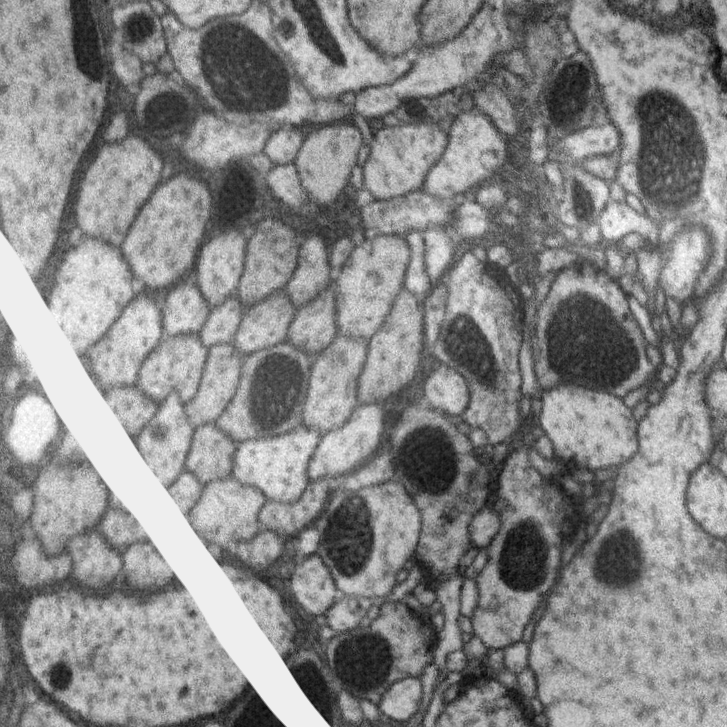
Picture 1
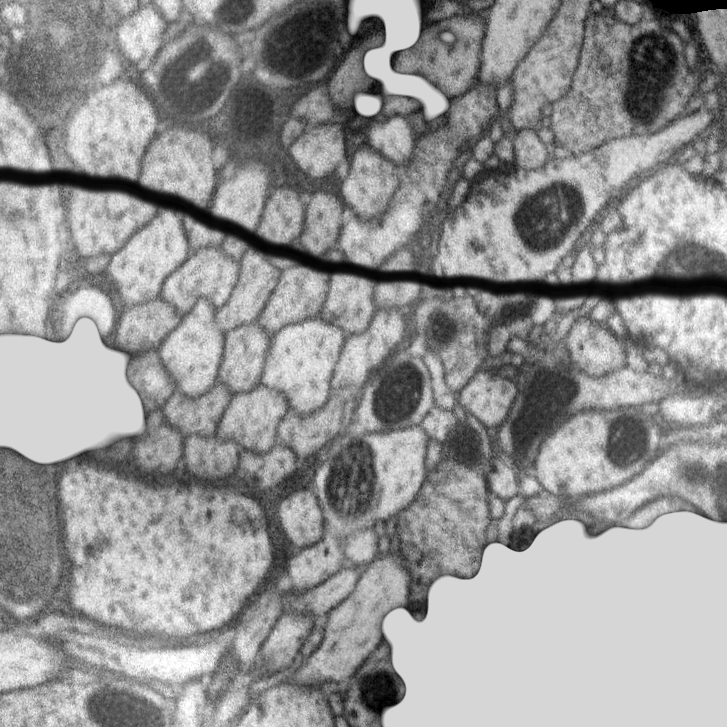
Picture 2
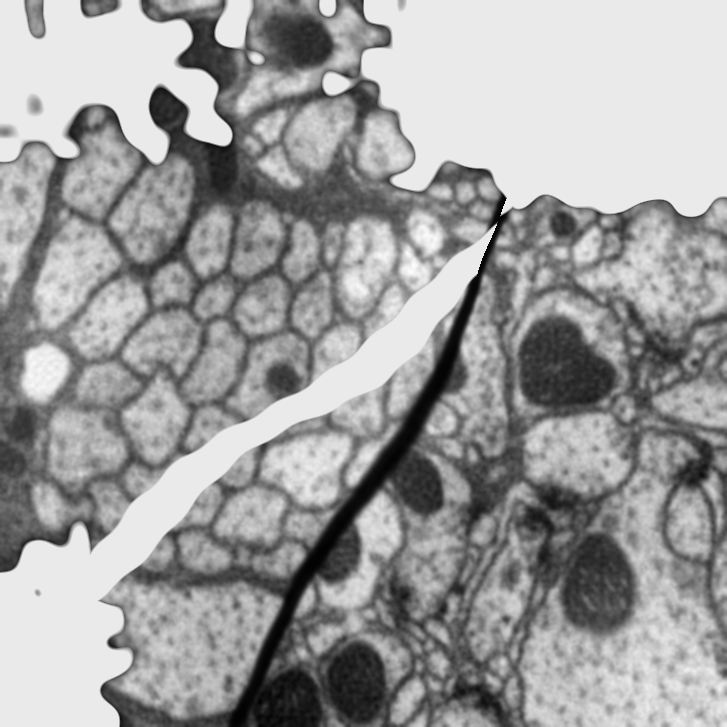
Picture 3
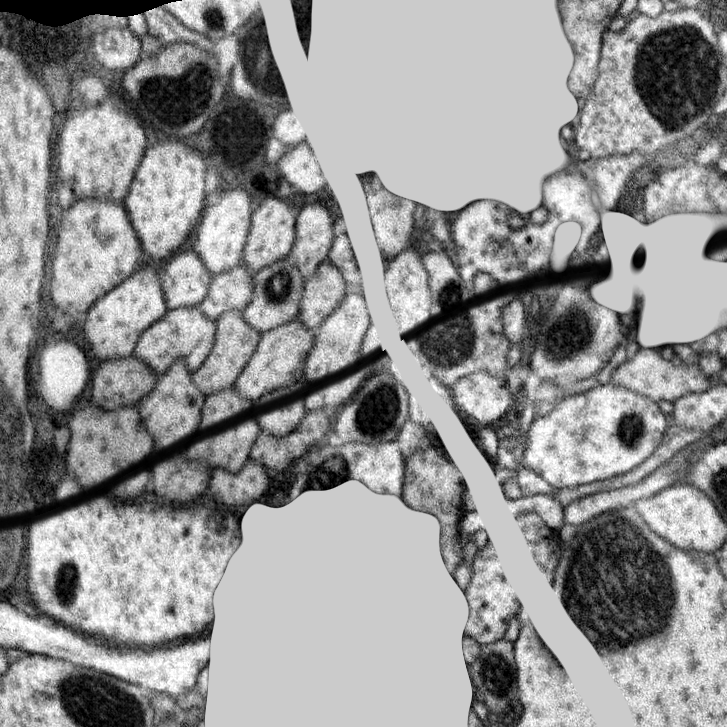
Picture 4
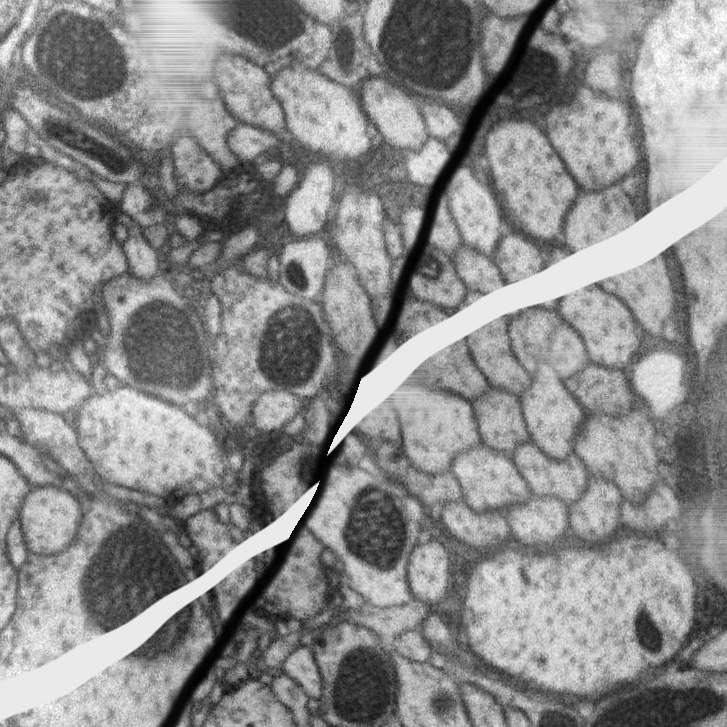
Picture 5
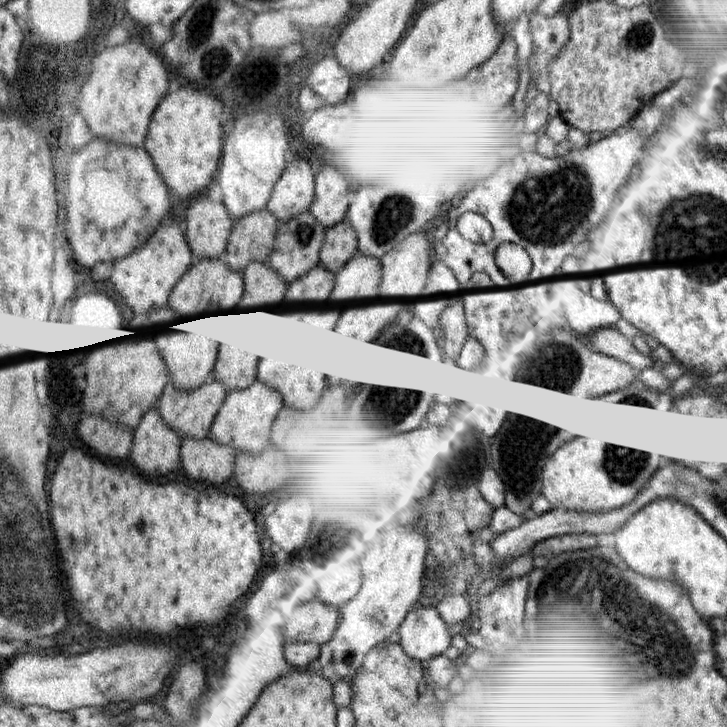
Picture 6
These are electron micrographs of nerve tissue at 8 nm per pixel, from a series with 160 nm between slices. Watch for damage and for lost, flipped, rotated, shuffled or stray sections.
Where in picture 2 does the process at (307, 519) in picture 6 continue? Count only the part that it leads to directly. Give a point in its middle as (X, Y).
(300, 517)

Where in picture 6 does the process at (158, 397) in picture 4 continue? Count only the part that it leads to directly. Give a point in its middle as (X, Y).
(190, 345)

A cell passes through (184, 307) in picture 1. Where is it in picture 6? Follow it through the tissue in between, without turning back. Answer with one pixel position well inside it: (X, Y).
(209, 224)

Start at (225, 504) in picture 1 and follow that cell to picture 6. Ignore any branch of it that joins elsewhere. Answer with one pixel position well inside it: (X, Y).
(245, 420)

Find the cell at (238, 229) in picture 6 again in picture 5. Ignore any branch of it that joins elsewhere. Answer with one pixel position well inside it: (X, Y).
(477, 273)

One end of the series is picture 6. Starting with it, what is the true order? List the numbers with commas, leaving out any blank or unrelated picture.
6, 2, 4, 5, 3, 1

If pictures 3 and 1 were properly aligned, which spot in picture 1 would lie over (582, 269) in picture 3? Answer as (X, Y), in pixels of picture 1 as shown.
(599, 252)

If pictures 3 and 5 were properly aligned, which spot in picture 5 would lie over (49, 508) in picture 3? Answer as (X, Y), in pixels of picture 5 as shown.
(671, 535)

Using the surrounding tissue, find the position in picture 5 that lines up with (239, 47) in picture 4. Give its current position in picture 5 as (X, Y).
(478, 23)

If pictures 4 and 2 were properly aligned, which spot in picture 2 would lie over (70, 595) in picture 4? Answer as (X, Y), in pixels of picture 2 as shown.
(89, 600)

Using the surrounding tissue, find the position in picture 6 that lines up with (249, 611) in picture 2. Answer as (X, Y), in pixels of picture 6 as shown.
(243, 631)

